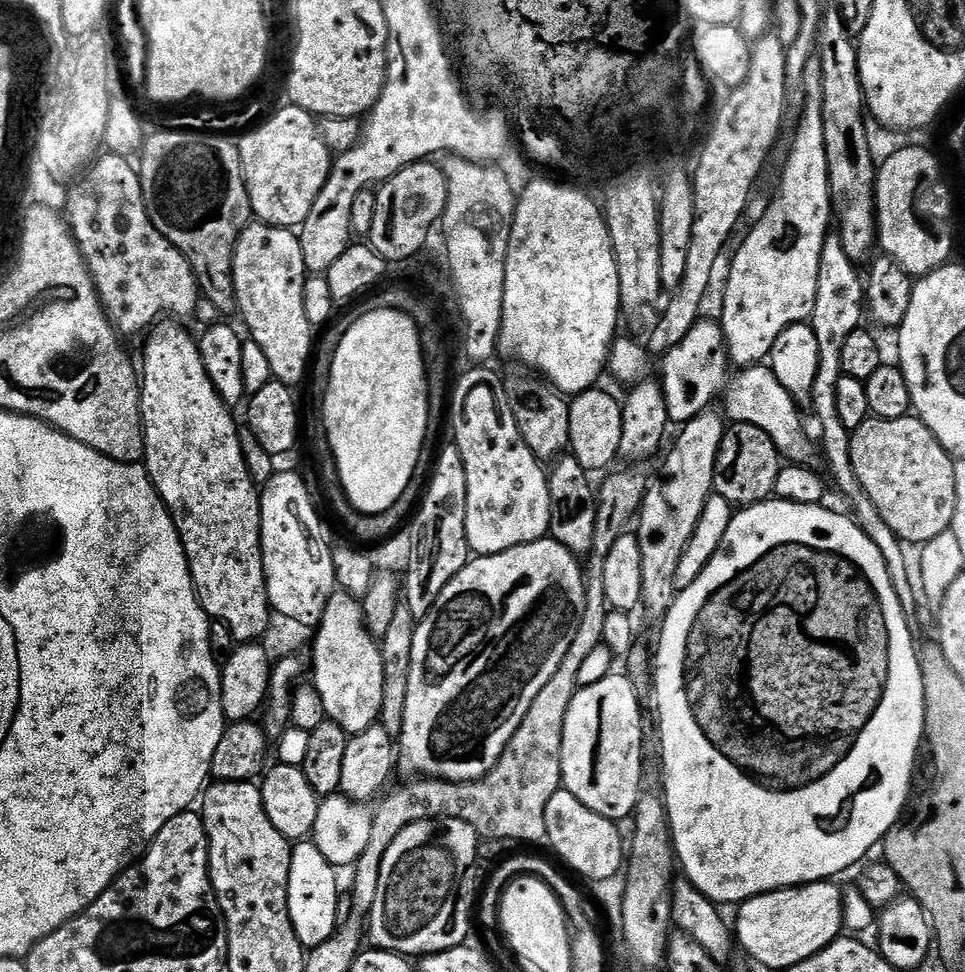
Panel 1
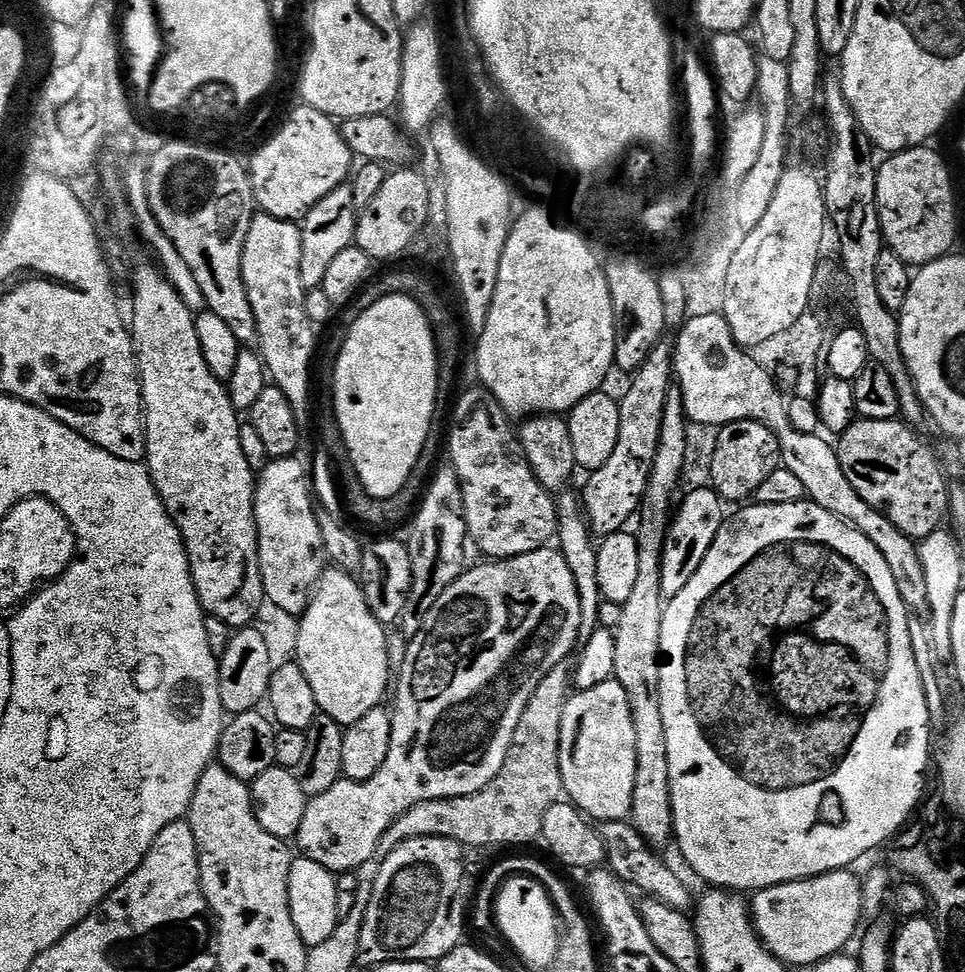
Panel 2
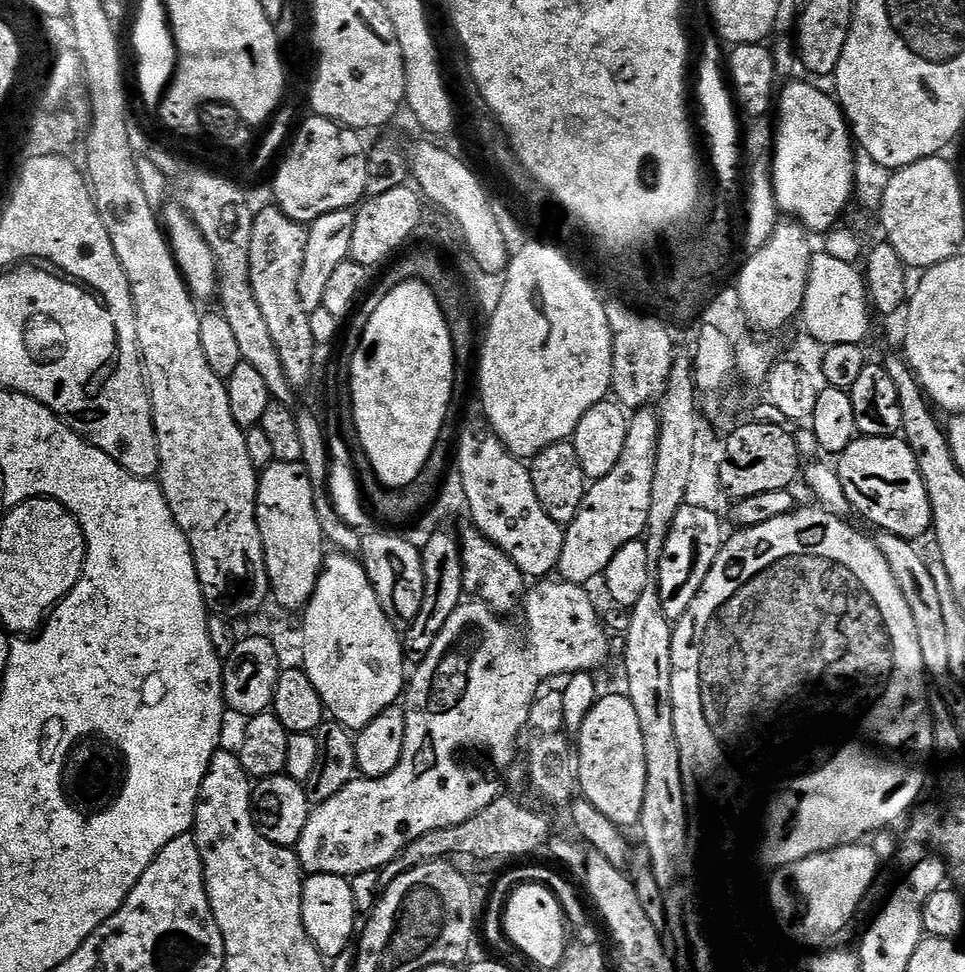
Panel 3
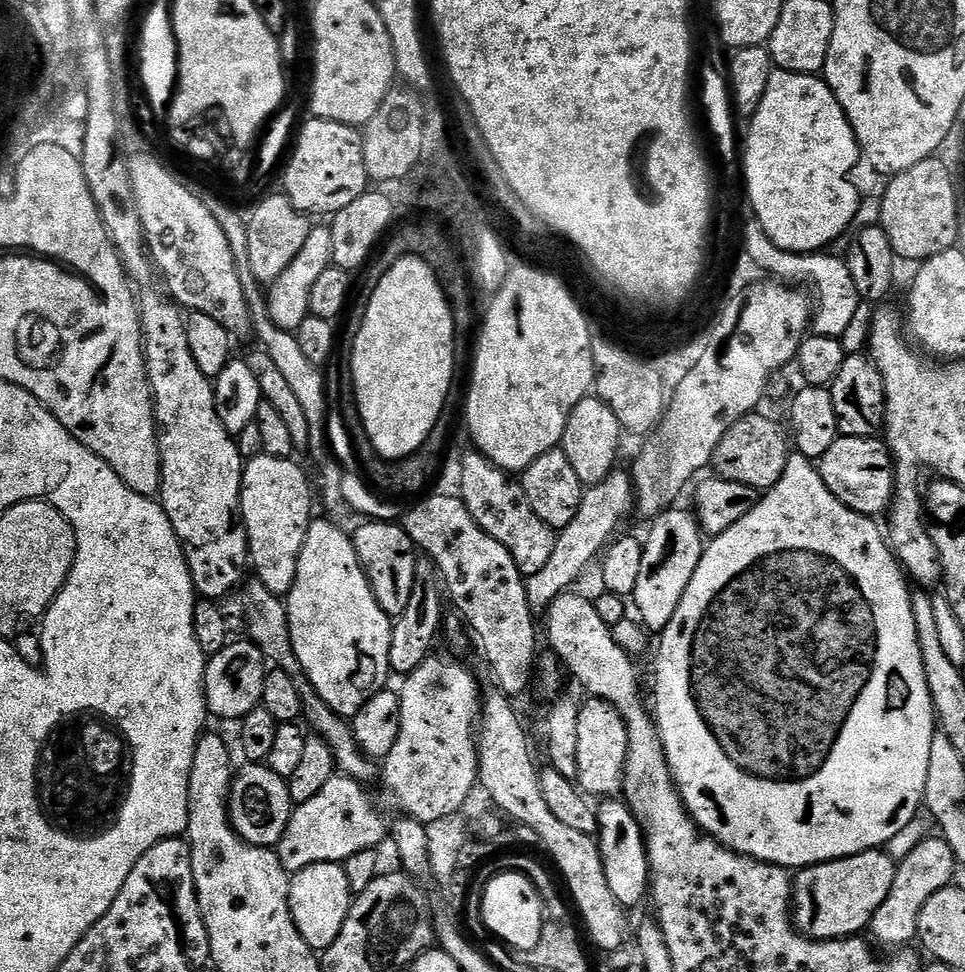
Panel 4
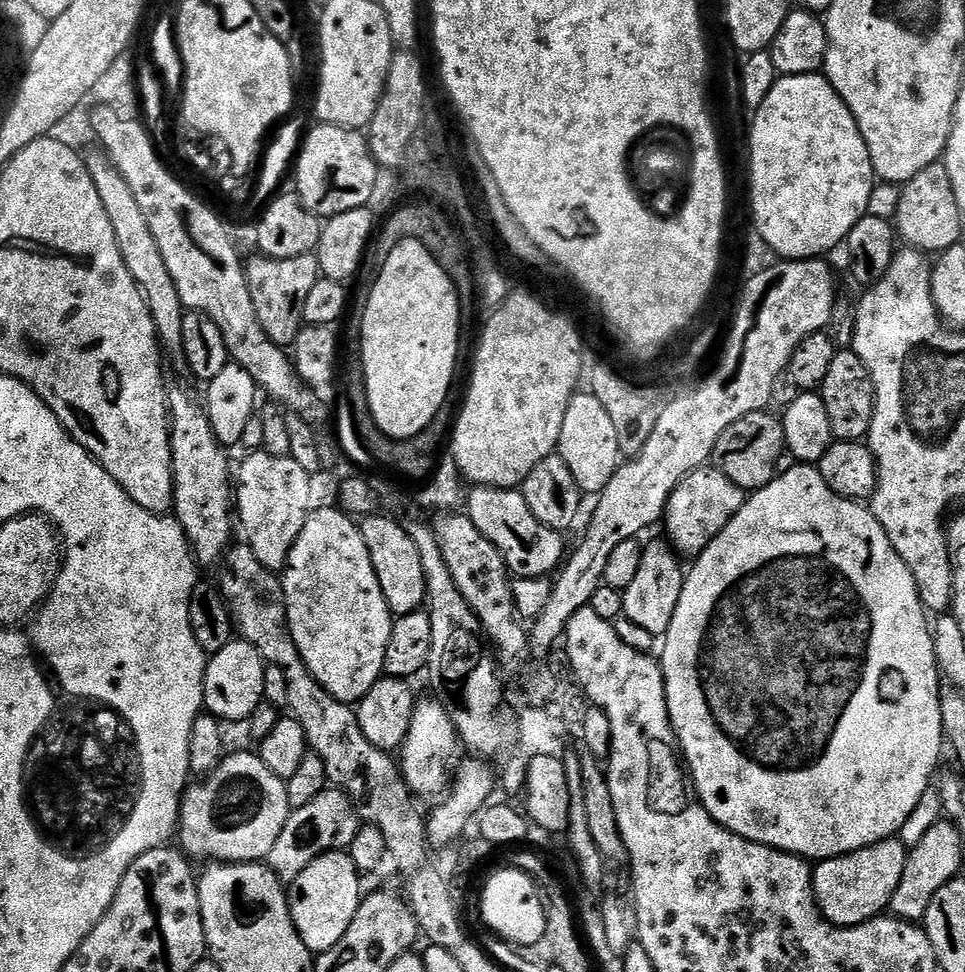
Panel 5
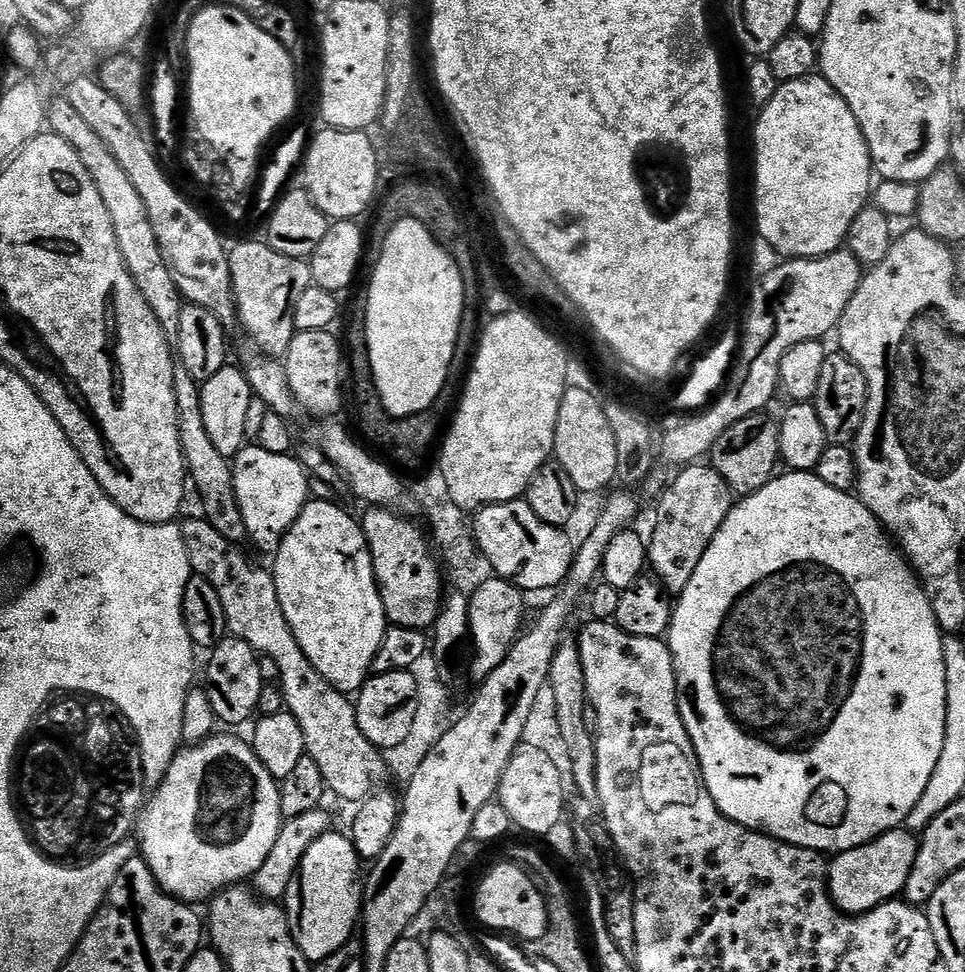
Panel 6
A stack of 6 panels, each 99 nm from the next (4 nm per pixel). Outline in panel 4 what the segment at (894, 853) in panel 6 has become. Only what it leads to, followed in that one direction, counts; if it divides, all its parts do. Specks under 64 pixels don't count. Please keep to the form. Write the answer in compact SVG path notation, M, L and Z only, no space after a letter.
M873 850L847 856L841 860L831 860L825 864L813 864L812 867L803 869L798 876L798 891L794 900L797 905L804 908L812 908L812 929L810 935L814 940L843 940L856 938L860 932L869 927L874 914L890 894L890 888L894 886L898 864L887 851Z

